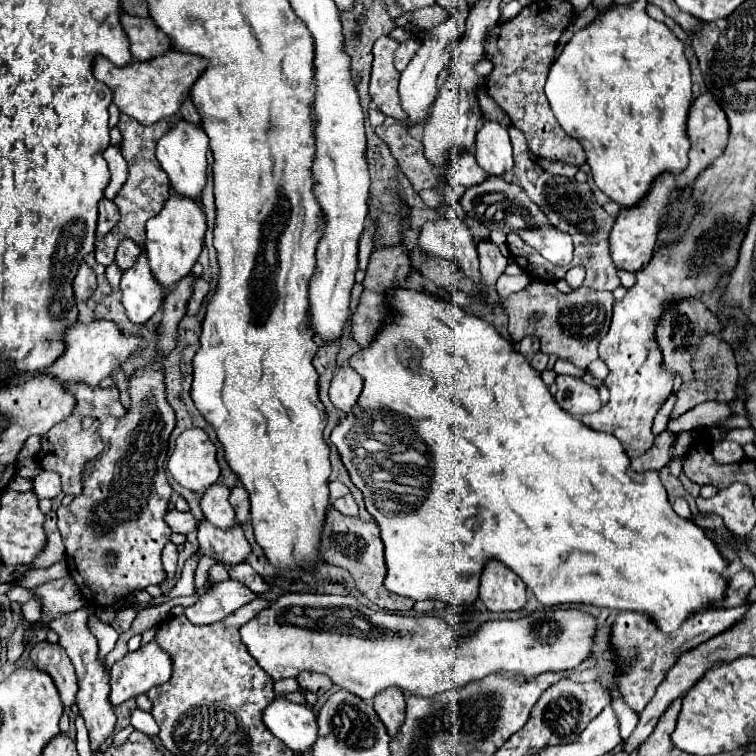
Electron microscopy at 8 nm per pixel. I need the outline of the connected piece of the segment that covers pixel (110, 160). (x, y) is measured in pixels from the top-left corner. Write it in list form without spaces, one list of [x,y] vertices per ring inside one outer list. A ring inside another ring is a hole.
[[[112,145],[104,151],[104,159],[106,159],[108,169],[110,169],[110,181],[108,181],[108,187],[104,189],[104,197],[106,199],[114,199],[118,195],[120,187],[126,183],[126,177],[128,177],[126,161],[120,155],[120,149],[112,147]]]

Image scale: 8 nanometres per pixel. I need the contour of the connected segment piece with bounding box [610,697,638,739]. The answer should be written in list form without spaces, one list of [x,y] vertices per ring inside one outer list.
[[[612,697],[610,705],[618,717],[618,727],[620,727],[620,737],[628,739],[632,735],[632,731],[638,725],[638,713],[634,713],[620,697]]]

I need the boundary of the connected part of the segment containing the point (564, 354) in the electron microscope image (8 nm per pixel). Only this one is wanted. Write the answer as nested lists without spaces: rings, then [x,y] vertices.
[[[534,279],[528,287],[504,299],[502,307],[510,319],[508,333],[512,341],[518,343],[526,335],[536,335],[546,355],[554,353],[560,359],[574,363],[578,369],[586,369],[594,359],[598,359],[596,347],[610,327],[612,303],[614,297],[610,291],[578,287],[574,293],[566,295],[558,291],[552,281]]]

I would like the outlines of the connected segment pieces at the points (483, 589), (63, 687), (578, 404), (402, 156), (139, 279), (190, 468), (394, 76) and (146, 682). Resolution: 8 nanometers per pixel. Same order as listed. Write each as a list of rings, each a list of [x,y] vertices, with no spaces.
[[[488,559],[480,577],[480,601],[490,611],[518,611],[526,603],[526,585],[498,559]]]
[[[42,641],[32,649],[30,659],[34,661],[34,665],[38,669],[46,671],[54,679],[64,707],[70,709],[72,705],[76,705],[76,693],[78,693],[76,681],[78,679],[76,679],[74,665],[72,665],[66,649],[58,643]]]
[[[558,375],[556,377],[556,403],[572,413],[574,417],[582,417],[586,413],[594,413],[602,407],[600,397],[598,397],[598,389],[594,389],[592,385],[584,383],[580,377],[572,377],[572,375]]]
[[[402,123],[380,125],[374,131],[380,139],[384,139],[384,143],[388,143],[402,173],[412,181],[416,191],[436,187],[438,177],[434,175],[434,167],[430,167],[430,163],[422,155],[422,141],[414,139],[402,127]]]
[[[144,253],[122,273],[120,291],[126,315],[136,323],[146,323],[160,309],[164,293],[162,287],[154,283]]]
[[[188,429],[176,439],[168,471],[190,491],[202,491],[220,481],[216,447],[204,429]]]
[[[382,37],[374,43],[370,97],[384,115],[390,115],[396,121],[402,121],[402,107],[398,101],[398,91],[396,91],[400,73],[392,65],[392,55],[396,47],[398,47],[398,41],[388,37]]]
[[[150,641],[116,661],[110,675],[110,703],[112,707],[118,707],[124,701],[166,683],[172,675],[172,663],[170,657],[154,641]]]

